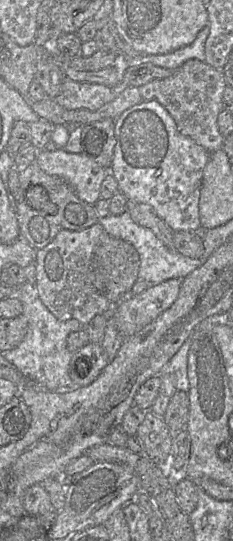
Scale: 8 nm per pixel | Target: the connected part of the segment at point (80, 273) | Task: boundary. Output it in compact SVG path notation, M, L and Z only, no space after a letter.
M99 221L80 231L63 229L50 243L37 250L34 284L41 301L58 320L76 319L85 325L95 315L112 311L114 304L95 286L94 250L104 232Z

